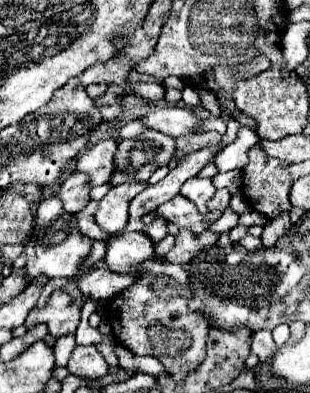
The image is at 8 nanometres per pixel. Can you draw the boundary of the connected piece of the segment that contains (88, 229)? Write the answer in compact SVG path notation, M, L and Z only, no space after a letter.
M89 201L85 209L81 209L79 213L75 213L75 219L77 219L77 225L79 225L81 235L85 235L89 239L103 239L103 241L107 241L109 235L103 235L99 231L99 227L95 227L93 215L95 215L95 201Z

